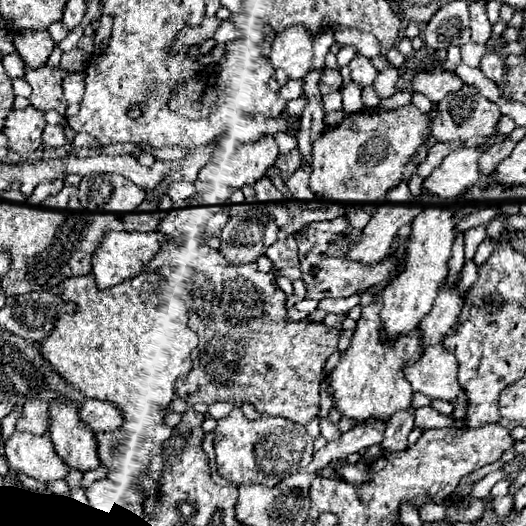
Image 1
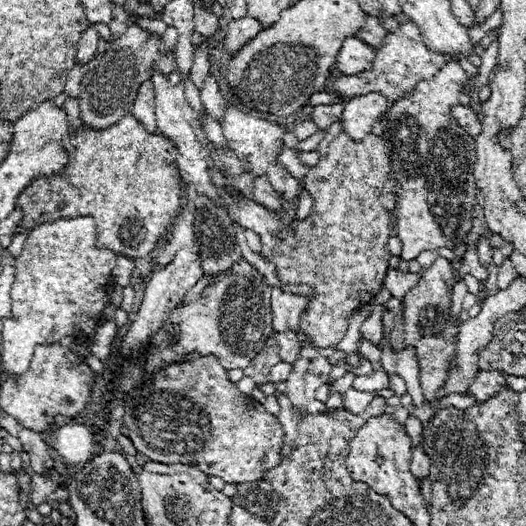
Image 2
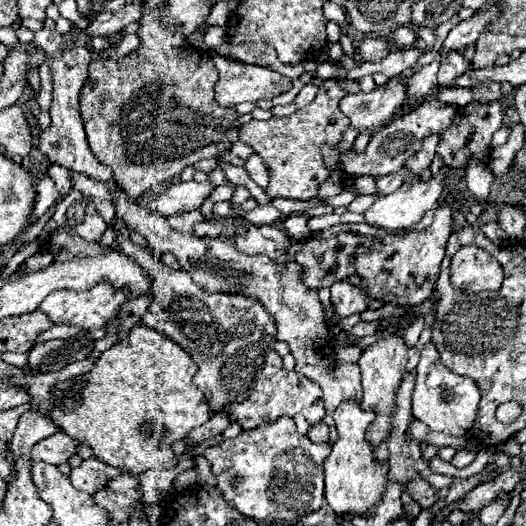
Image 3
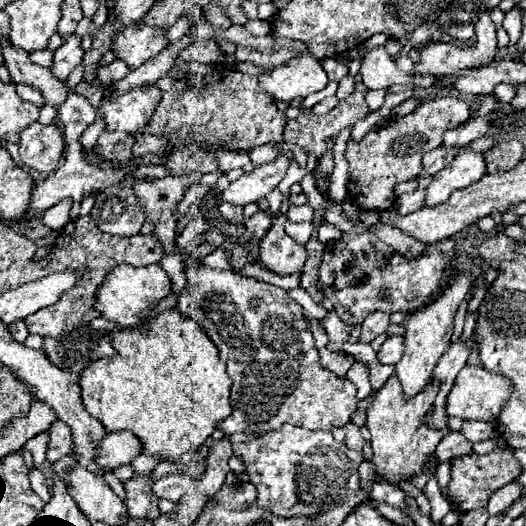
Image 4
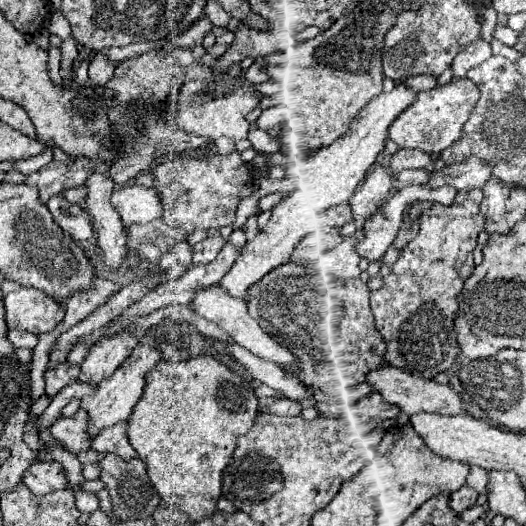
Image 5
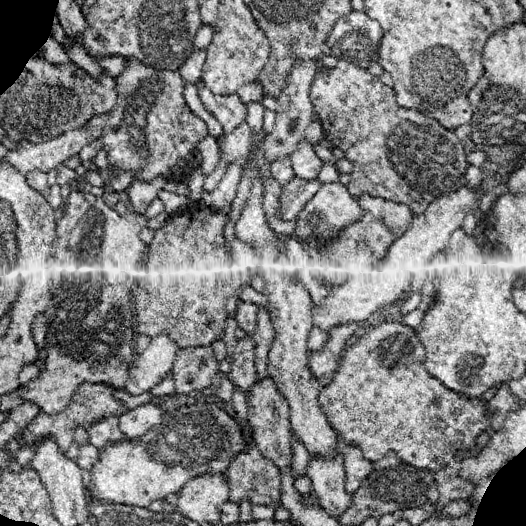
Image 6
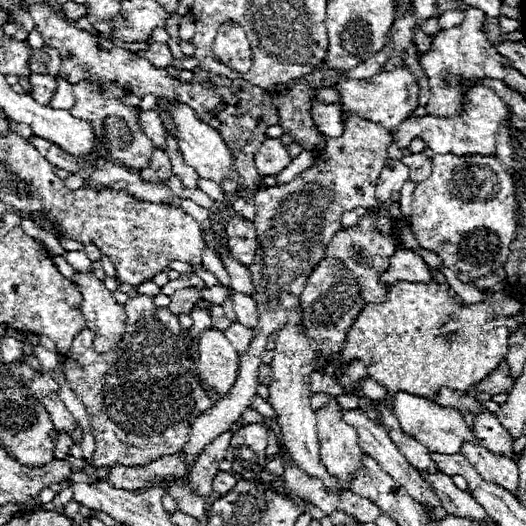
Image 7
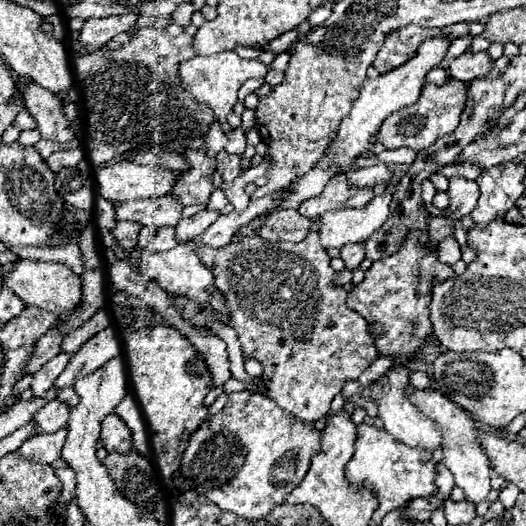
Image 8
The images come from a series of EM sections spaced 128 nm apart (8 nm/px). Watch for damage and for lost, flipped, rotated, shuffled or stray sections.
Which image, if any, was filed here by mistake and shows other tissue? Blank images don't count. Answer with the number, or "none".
none

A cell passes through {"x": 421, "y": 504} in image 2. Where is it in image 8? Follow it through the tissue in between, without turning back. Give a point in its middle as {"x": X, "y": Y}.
{"x": 437, "y": 112}

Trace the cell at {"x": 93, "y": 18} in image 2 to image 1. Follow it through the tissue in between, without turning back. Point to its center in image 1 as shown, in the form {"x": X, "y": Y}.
{"x": 101, "y": 417}

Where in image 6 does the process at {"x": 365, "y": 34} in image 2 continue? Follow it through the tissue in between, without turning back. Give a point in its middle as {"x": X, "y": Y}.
{"x": 101, "y": 434}

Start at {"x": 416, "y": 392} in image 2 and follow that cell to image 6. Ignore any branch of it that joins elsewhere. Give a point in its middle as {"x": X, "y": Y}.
{"x": 191, "y": 72}

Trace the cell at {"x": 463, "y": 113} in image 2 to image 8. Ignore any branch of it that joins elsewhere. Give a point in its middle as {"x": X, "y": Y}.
{"x": 96, "y": 33}

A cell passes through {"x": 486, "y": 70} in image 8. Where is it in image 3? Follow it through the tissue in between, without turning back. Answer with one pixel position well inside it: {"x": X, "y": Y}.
{"x": 455, "y": 65}

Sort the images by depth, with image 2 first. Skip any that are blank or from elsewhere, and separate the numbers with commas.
2, 6, 5, 8, 7, 3, 4, 1

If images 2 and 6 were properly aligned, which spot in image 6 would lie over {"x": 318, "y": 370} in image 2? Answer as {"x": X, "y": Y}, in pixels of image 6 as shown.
{"x": 261, "y": 152}

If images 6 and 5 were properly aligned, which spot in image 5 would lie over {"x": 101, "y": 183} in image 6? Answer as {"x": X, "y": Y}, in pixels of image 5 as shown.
{"x": 252, "y": 73}

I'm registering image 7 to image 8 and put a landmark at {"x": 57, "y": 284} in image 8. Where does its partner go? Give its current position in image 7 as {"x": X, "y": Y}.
{"x": 339, "y": 461}

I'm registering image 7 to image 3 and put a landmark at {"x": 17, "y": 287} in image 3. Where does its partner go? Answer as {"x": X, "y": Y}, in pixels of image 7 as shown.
{"x": 327, "y": 493}

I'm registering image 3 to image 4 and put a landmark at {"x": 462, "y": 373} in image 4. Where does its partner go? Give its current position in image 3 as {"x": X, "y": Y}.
{"x": 420, "y": 379}

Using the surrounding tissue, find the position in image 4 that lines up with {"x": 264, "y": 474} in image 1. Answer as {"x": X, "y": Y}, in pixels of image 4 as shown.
{"x": 301, "y": 500}

